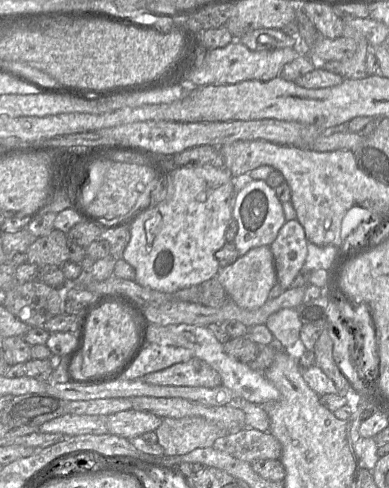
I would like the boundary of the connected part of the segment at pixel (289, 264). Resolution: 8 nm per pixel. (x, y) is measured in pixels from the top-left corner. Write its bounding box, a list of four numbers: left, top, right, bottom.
[269,221,308,290]

